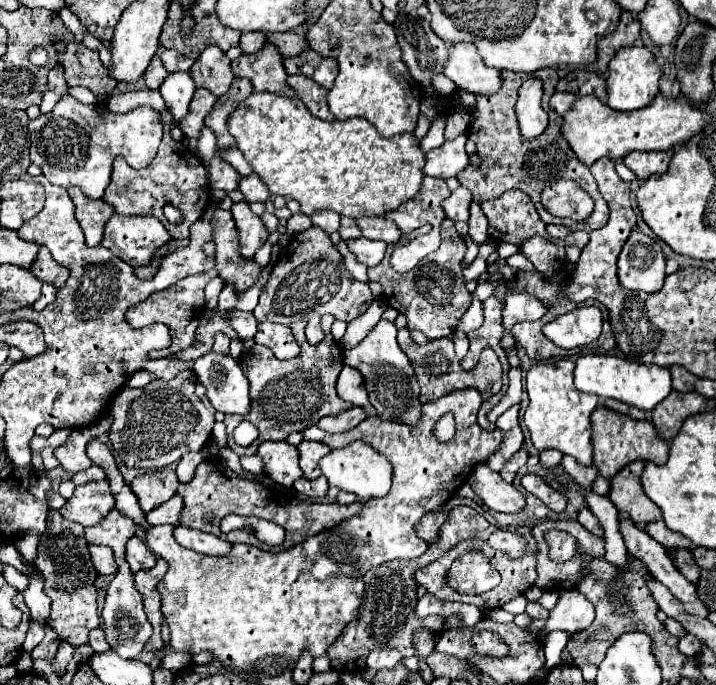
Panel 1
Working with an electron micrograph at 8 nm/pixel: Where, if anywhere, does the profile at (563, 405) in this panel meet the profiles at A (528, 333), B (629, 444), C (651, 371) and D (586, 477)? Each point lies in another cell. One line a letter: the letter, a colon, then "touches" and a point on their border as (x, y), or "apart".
A: touches (554, 357)
B: touches (591, 431)
C: touches (581, 390)
D: touches (577, 461)

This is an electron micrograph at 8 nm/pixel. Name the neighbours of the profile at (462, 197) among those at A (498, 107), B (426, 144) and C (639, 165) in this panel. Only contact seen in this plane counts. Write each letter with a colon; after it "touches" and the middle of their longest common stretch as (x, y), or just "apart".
A: touches (468, 190)
B: apart
C: apart

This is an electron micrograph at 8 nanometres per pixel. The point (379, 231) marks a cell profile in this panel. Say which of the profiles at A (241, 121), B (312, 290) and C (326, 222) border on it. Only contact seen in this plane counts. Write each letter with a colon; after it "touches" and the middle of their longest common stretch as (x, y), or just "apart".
A: touches (369, 215)
B: apart
C: apart

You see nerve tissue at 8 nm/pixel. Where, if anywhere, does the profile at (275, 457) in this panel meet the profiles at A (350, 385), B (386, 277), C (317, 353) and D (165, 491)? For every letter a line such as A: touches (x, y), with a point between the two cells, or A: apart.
A: apart
B: apart
C: touches (268, 440)
D: apart

